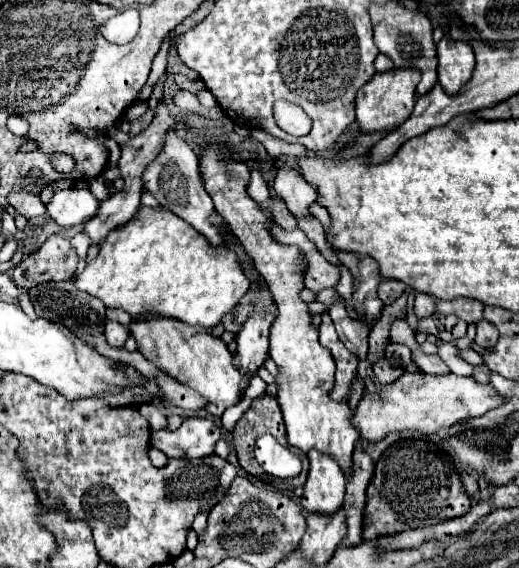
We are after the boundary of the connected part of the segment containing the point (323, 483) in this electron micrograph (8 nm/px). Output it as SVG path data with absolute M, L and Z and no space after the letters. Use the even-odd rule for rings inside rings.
M317 449L309 451L309 477L305 483L305 493L301 497L301 505L309 513L325 513L331 515L343 505L347 475L341 471L341 465L333 461L331 455L325 455Z

